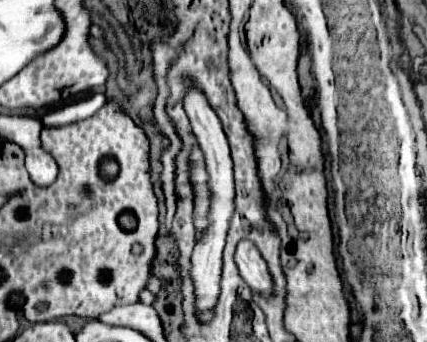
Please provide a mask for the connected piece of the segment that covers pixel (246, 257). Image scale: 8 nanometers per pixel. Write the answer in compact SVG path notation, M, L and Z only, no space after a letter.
M242 240L238 244L234 260L240 270L240 276L252 290L260 292L262 296L274 296L274 280L270 276L268 264L250 240Z

